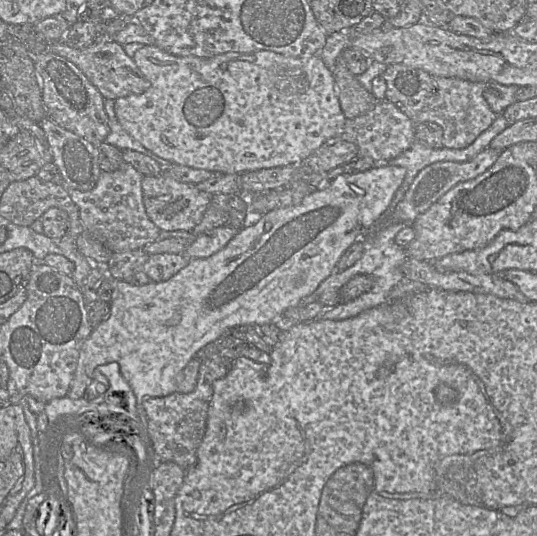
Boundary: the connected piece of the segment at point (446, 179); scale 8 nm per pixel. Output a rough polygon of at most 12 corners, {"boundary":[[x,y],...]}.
{"boundary":[[487,148],[467,162],[436,162],[415,177],[404,198],[368,229],[412,223],[445,193],[491,168]]}

